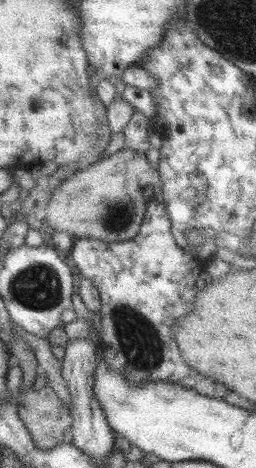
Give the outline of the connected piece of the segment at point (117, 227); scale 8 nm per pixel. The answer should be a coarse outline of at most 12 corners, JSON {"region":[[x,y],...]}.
{"region":[[122,147],[67,176],[41,218],[75,238],[125,241],[158,169]]}

